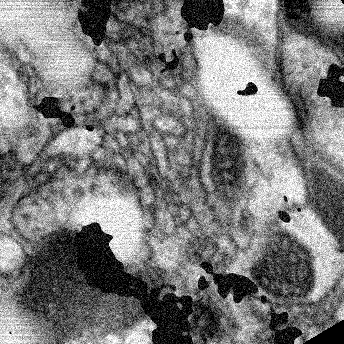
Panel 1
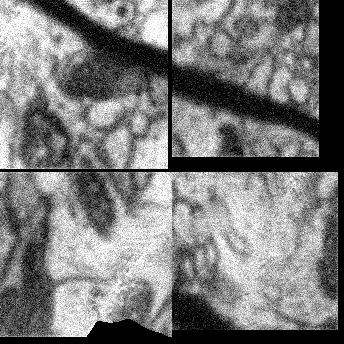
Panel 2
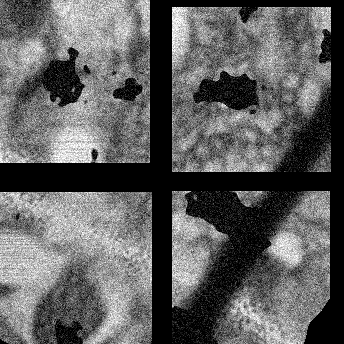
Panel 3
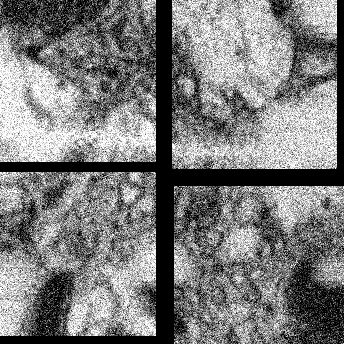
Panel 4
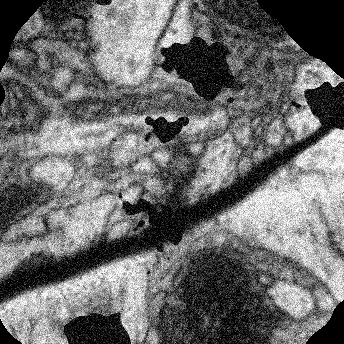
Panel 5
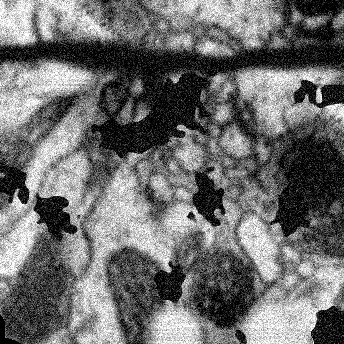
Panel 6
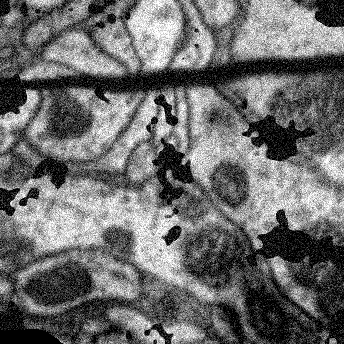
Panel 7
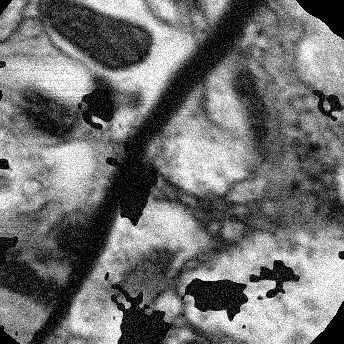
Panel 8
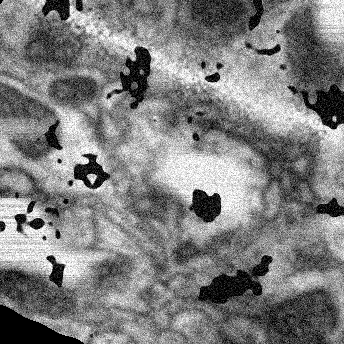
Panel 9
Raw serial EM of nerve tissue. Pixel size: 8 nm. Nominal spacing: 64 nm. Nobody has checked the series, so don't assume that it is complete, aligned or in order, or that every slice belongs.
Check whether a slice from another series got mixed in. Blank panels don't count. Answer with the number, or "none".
7

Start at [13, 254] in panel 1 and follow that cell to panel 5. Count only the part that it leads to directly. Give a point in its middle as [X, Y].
[291, 301]

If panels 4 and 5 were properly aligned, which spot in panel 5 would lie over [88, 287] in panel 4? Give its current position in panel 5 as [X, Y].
[57, 212]

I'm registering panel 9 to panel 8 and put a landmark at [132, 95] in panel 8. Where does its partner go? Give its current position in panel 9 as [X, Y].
[87, 117]

